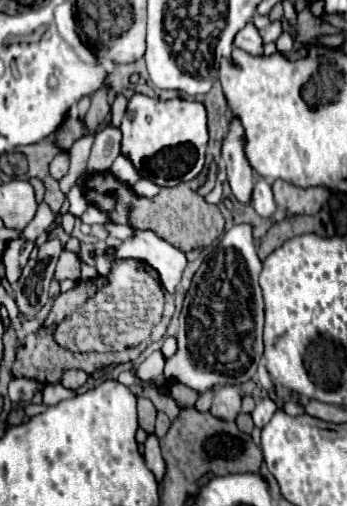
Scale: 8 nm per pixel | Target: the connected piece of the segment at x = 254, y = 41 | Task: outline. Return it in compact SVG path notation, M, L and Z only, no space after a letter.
M248 22L238 32L238 36L234 40L234 46L240 48L240 50L244 50L244 52L248 52L248 54L252 54L252 56L260 56L262 54L262 48L264 48L262 36L258 34L258 30L256 30L256 26L252 22Z

